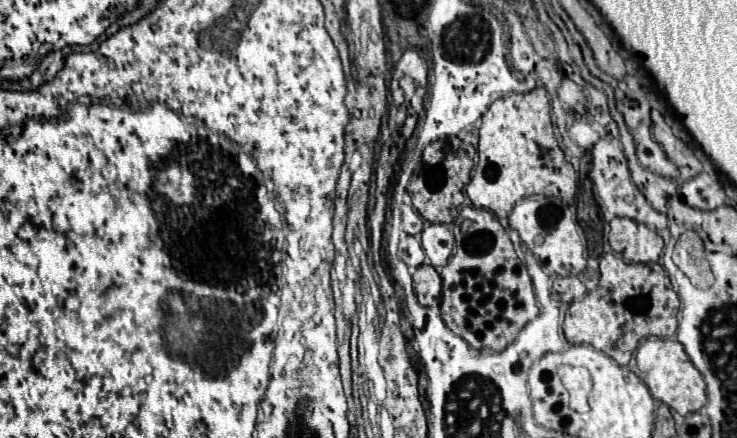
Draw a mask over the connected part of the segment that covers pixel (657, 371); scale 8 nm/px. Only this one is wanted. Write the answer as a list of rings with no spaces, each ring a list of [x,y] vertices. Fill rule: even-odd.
[[[646,339],[638,347],[636,365],[640,371],[640,379],[648,385],[652,397],[666,403],[676,413],[688,415],[688,413],[700,411],[704,407],[706,383],[704,383],[700,371],[692,365],[686,351],[680,347],[680,343],[670,341],[670,339]],[[662,379],[668,379],[668,383],[662,383]]]

